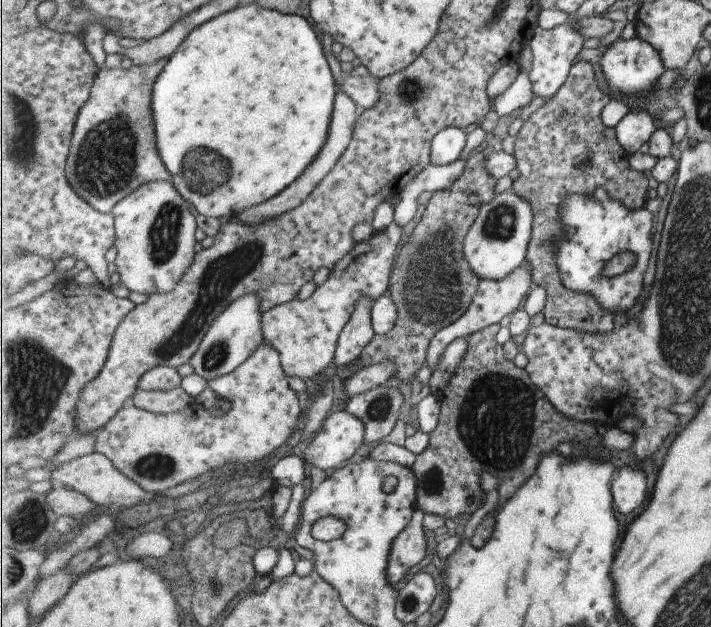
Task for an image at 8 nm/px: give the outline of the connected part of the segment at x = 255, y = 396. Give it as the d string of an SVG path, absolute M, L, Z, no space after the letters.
M266 338L239 368L207 382L207 387L220 399L231 403L231 408L224 415L214 415L199 404L164 415L128 403L104 427L97 430L95 452L108 456L123 474L138 482L156 498L160 498L160 492L165 492L177 484L201 478L209 470L215 472L225 464L230 464L230 468L233 468L237 464L255 464L267 456L273 456L289 440L289 436L297 436L297 427L304 418L301 399L298 392L287 382L280 352L267 342Z

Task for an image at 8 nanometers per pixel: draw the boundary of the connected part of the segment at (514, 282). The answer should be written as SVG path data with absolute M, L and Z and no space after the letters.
M528 261L523 263L521 268L515 269L509 277L503 277L501 281L492 281L487 277L480 279L478 293L474 296L474 301L470 304L467 312L458 321L439 329L434 336L434 340L431 341L430 348L428 349L428 357L426 358L431 372L438 365L449 343L452 343L459 337L468 339L472 334L482 331L484 328L499 324L505 316L512 315L517 309L523 307L524 300L533 286L532 266Z

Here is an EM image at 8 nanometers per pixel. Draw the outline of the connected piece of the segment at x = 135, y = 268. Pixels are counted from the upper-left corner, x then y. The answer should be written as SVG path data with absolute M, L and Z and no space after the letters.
M153 181L139 187L133 194L115 205L112 213L116 222L116 258L115 264L121 283L129 290L144 295L164 295L175 290L183 275L194 263L196 253L195 232L197 218L189 210L189 203L171 181Z

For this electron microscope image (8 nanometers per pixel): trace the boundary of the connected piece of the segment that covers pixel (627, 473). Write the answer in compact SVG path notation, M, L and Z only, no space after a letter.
M623 466L613 482L615 506L623 514L633 514L647 504L649 486L645 480L645 472L633 466Z

